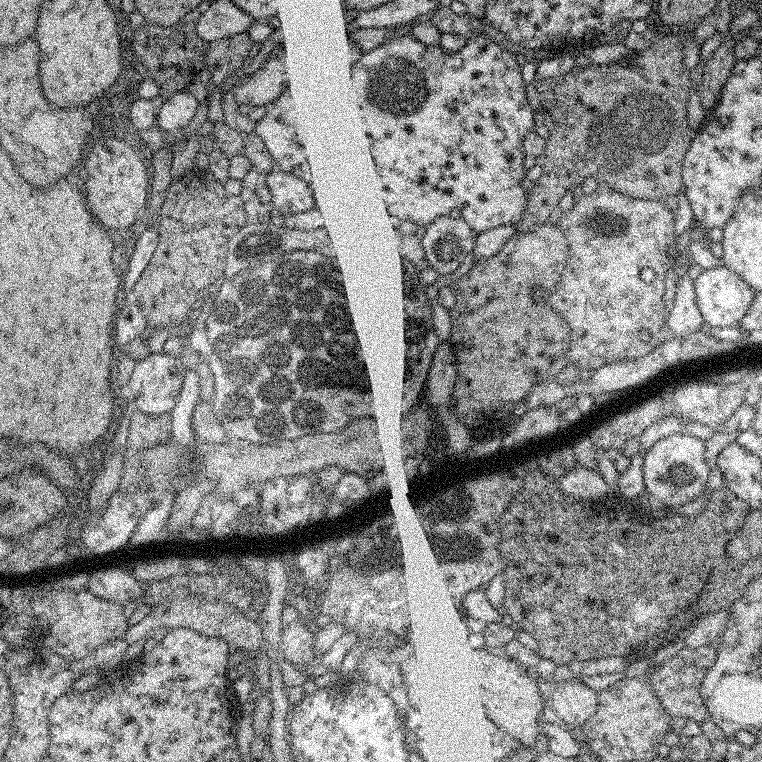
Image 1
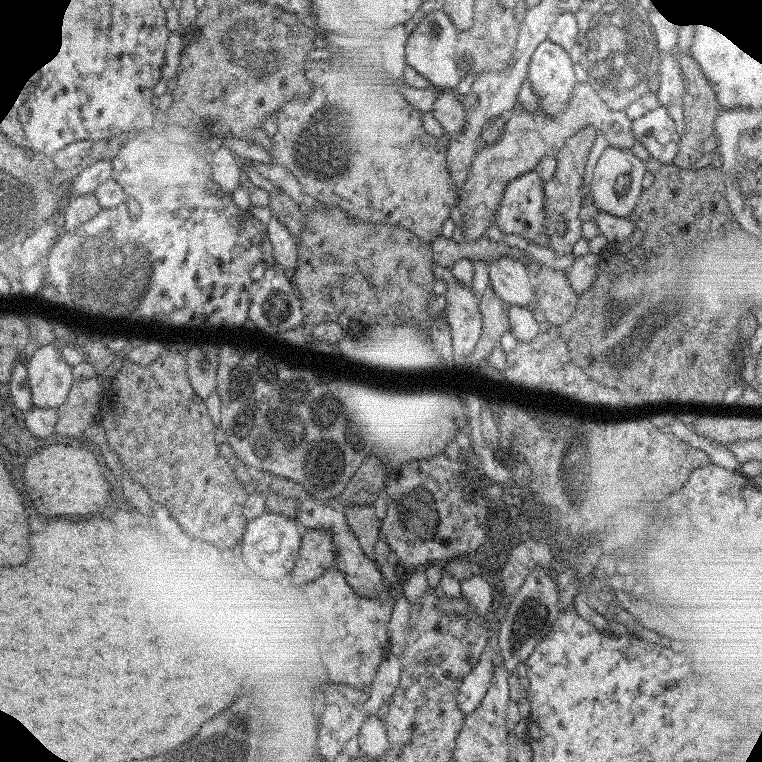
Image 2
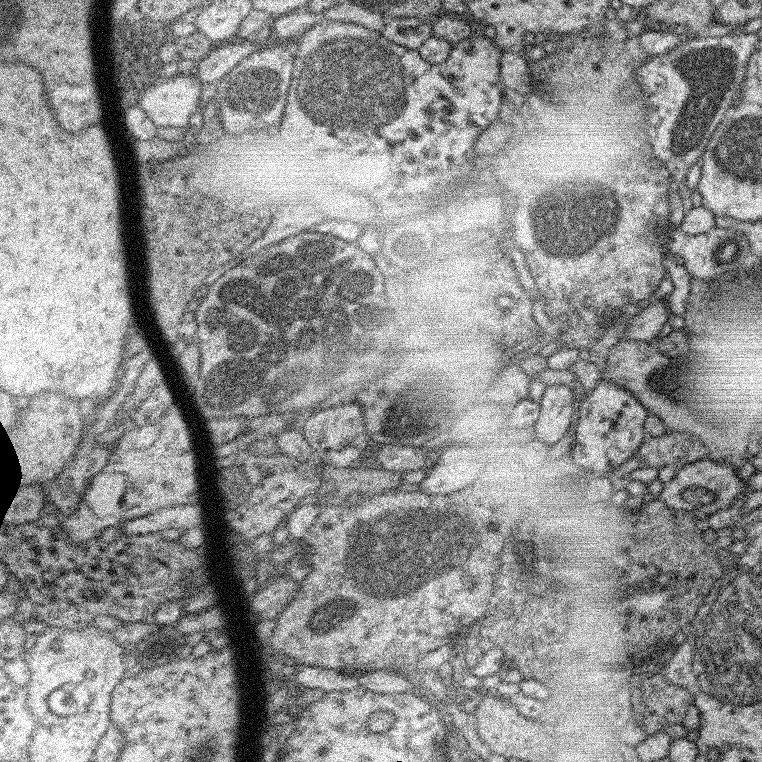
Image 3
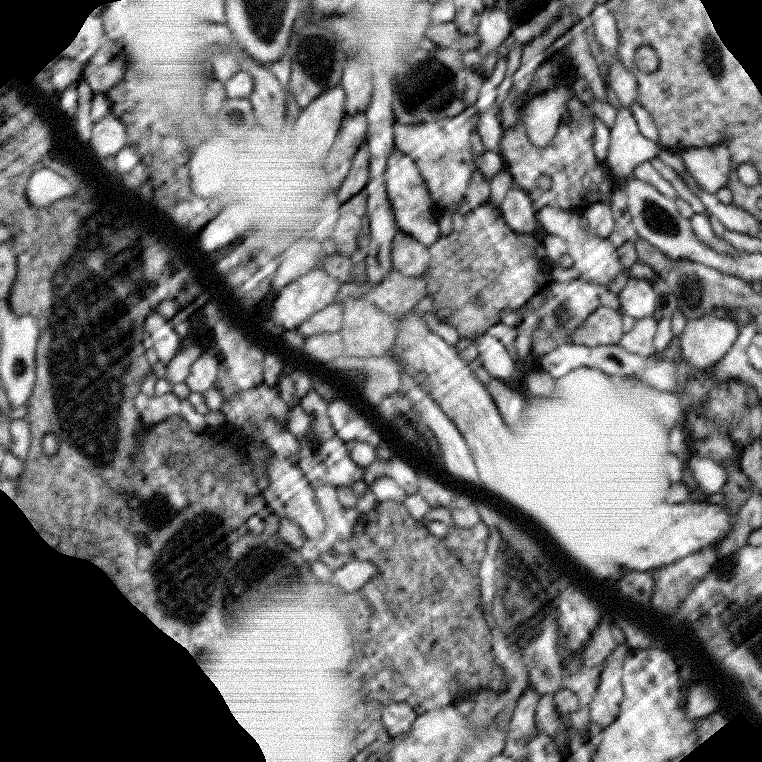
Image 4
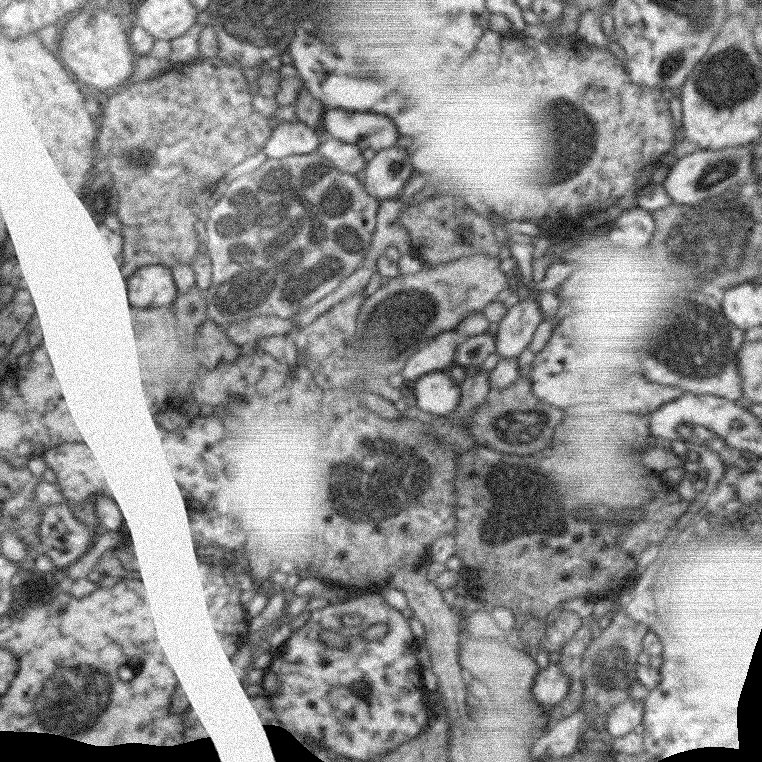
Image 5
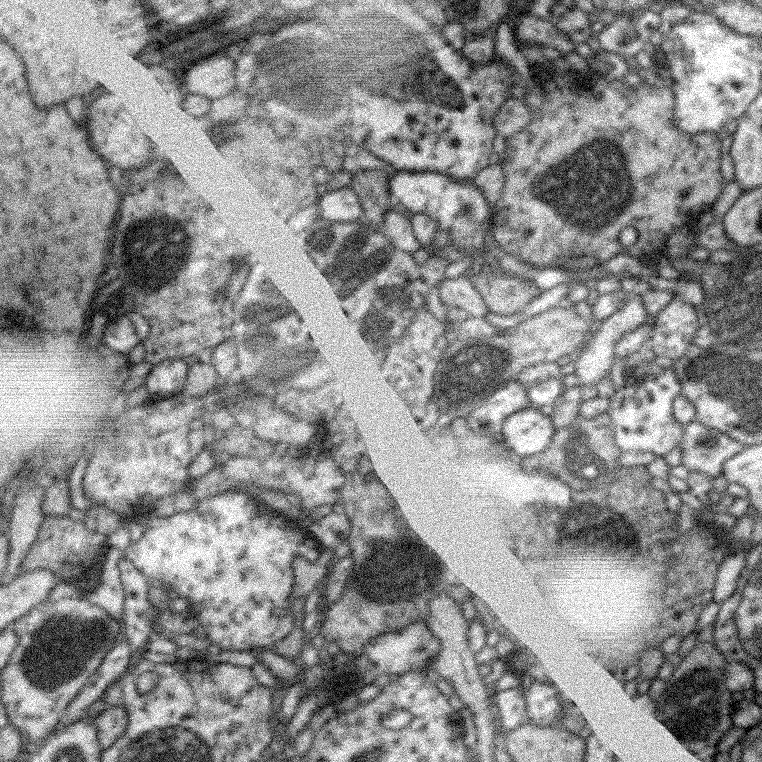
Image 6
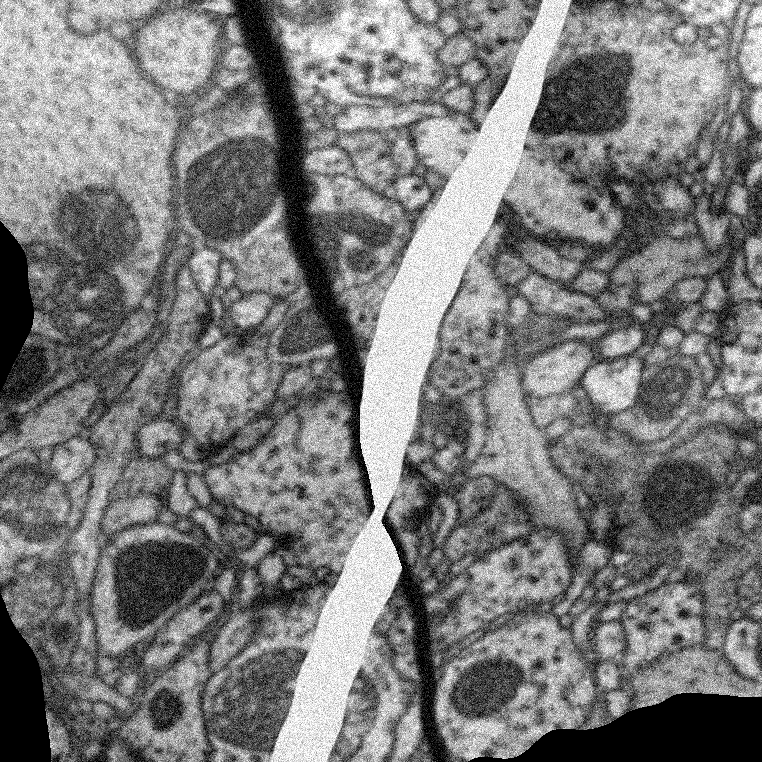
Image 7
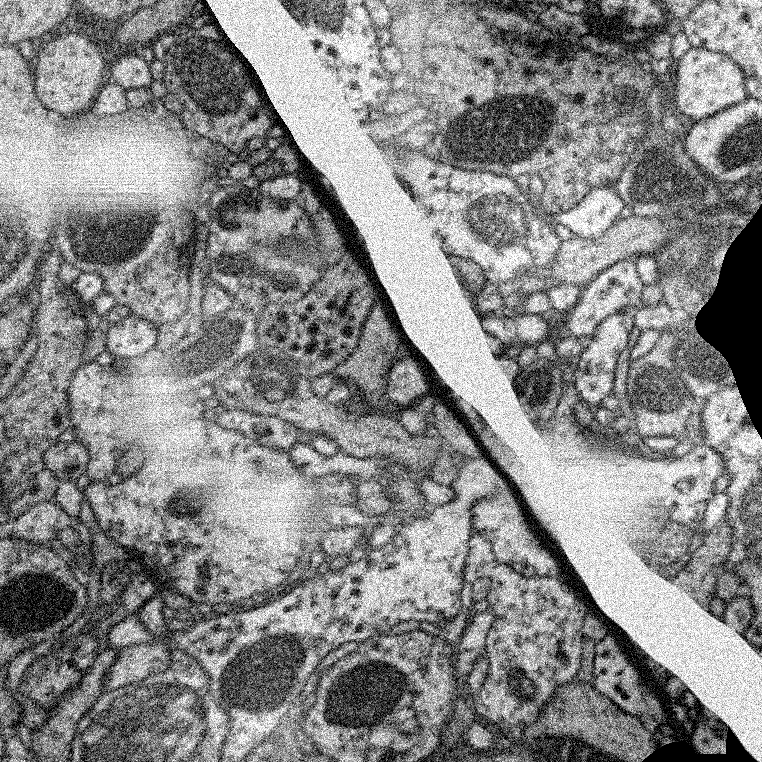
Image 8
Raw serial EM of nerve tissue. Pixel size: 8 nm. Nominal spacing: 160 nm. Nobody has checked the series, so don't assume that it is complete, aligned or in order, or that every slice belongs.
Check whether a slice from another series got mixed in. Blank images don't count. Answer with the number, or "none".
4

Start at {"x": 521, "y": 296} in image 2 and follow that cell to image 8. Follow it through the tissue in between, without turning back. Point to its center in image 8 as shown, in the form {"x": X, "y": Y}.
{"x": 597, "y": 214}

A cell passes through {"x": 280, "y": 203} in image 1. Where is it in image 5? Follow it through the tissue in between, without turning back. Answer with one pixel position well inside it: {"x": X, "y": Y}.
{"x": 366, "y": 131}

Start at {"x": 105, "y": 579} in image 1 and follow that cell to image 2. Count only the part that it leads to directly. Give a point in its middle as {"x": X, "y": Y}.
{"x": 471, "y": 694}

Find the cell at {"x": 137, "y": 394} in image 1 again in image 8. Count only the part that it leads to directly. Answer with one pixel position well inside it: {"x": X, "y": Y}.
{"x": 132, "y": 337}

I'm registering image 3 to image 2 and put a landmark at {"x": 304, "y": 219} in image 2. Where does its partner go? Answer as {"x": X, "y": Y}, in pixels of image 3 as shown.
{"x": 495, "y": 231}

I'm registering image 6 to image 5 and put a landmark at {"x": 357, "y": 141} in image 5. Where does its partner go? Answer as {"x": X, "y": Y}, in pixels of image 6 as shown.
{"x": 402, "y": 203}

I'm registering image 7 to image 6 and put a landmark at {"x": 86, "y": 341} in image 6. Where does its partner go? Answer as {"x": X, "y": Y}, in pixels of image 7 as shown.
{"x": 167, "y": 289}

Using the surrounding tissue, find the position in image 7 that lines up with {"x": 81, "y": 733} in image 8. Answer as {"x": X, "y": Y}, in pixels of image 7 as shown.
{"x": 219, "y": 692}

